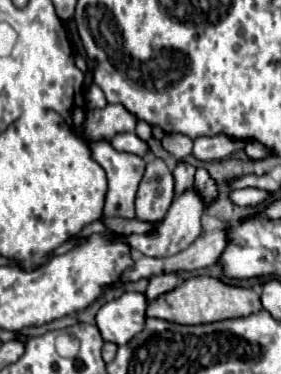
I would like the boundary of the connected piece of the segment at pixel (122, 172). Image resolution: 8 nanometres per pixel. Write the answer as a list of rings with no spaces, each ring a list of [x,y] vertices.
[[[107,141],[89,143],[93,159],[105,169],[109,191],[105,197],[105,217],[135,217],[135,193],[145,171],[145,161],[131,153],[121,153]]]

